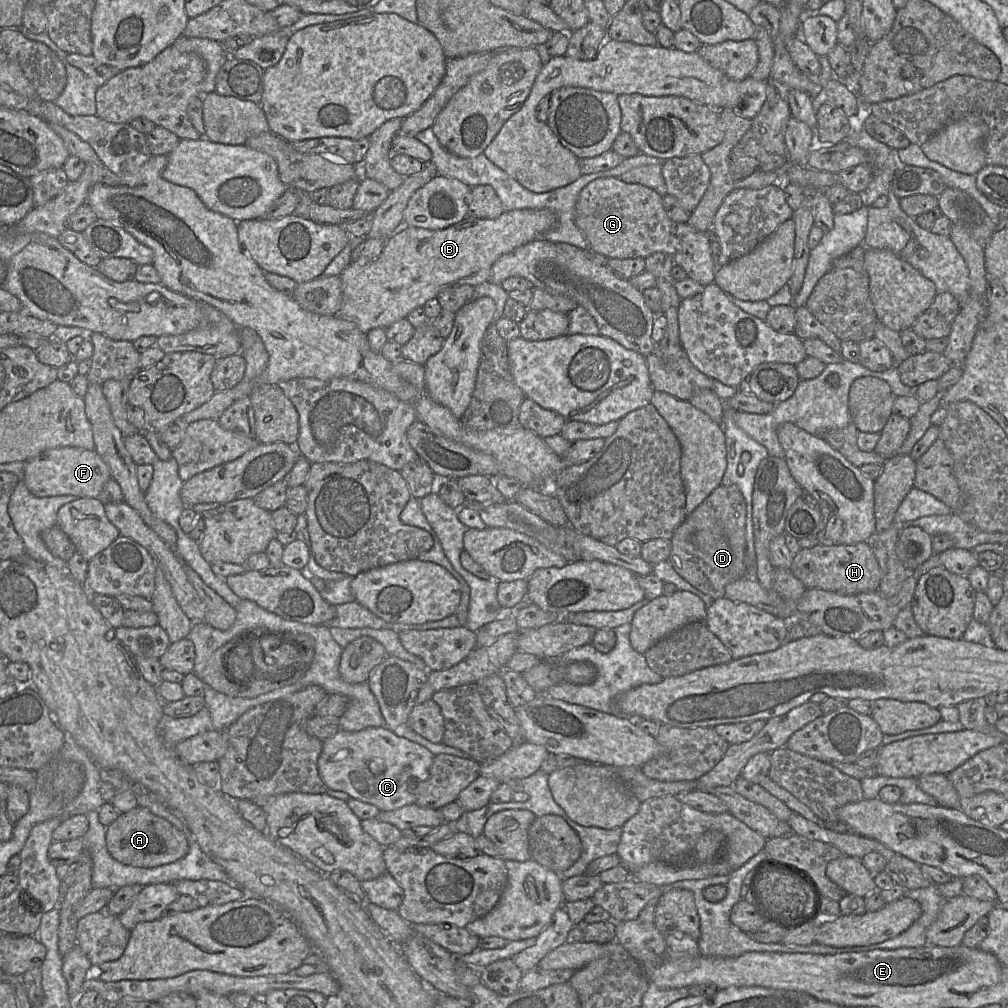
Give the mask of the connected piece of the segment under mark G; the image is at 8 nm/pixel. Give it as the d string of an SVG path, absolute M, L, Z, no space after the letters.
M619 177L592 180L579 193L575 206L575 224L583 233L592 252L607 258L646 258L656 252L673 257L675 265L682 267L688 278L707 286L714 282L717 265L712 256L708 231L698 231L687 223L670 219L663 207L663 196L651 188L637 183L626 183Z

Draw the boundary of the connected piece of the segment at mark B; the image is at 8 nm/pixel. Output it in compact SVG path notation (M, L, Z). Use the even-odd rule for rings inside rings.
M515 209L504 211L496 218L466 216L463 220L439 230L404 225L389 236L381 254L371 261L352 261L340 274L342 283L342 306L337 315L355 323L368 333L374 328L387 329L394 322L406 318L417 307L437 297L444 289L458 286L478 286L490 281L491 268L502 255L517 247L543 238L543 234L556 224L556 215L549 209Z

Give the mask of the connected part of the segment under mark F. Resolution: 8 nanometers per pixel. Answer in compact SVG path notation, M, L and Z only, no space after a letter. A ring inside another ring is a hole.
M59 447L44 451L25 461L24 480L28 490L37 497L73 495L97 498L111 478L110 470L95 450Z

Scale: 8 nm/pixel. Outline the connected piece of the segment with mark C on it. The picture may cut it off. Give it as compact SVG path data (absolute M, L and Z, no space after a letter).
M385 726L356 732L340 729L323 741L318 772L329 789L373 804L380 811L391 811L415 803L416 789L427 779L434 757L425 747L397 736Z

